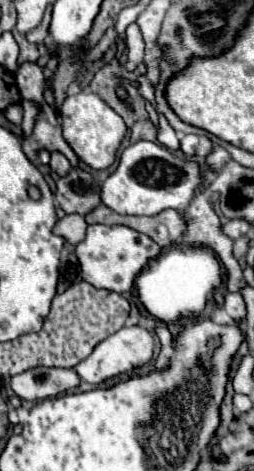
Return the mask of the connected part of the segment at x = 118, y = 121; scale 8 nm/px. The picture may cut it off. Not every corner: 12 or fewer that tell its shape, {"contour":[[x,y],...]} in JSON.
{"contour":[[87,91],[61,107],[63,137],[91,169],[107,169],[127,133]]}

